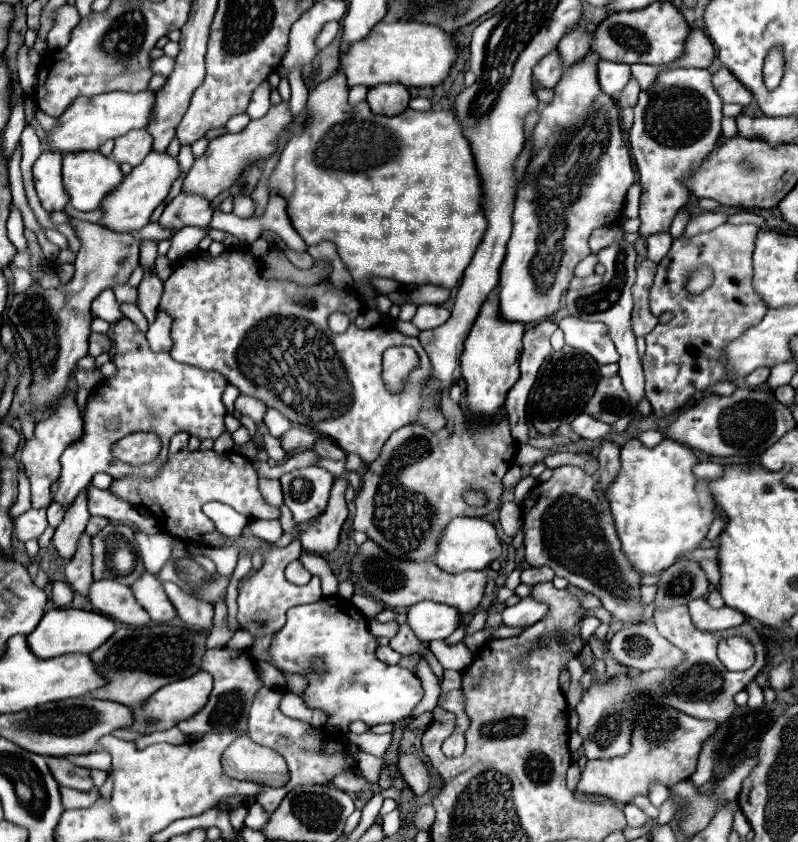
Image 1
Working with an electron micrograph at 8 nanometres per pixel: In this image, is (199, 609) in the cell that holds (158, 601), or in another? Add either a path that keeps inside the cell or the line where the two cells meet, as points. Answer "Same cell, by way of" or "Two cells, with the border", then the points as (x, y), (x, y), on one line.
Two cells, with the border (163, 583), (164, 590), (166, 591), (166, 594), (168, 595), (170, 602), (174, 605), (174, 608), (176, 609), (178, 620)

